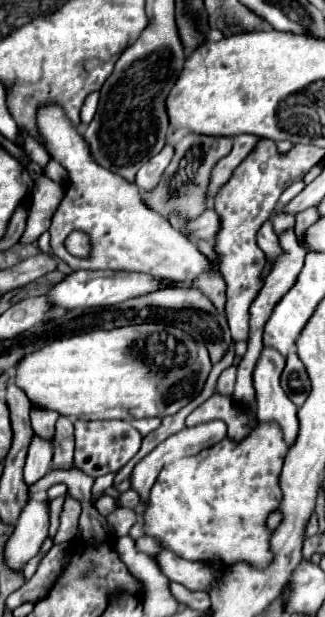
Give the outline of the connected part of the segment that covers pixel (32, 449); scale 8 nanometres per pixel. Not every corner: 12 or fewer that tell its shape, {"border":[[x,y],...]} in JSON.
{"border":[[35,436],[23,474],[27,488],[51,470],[51,442]]}

